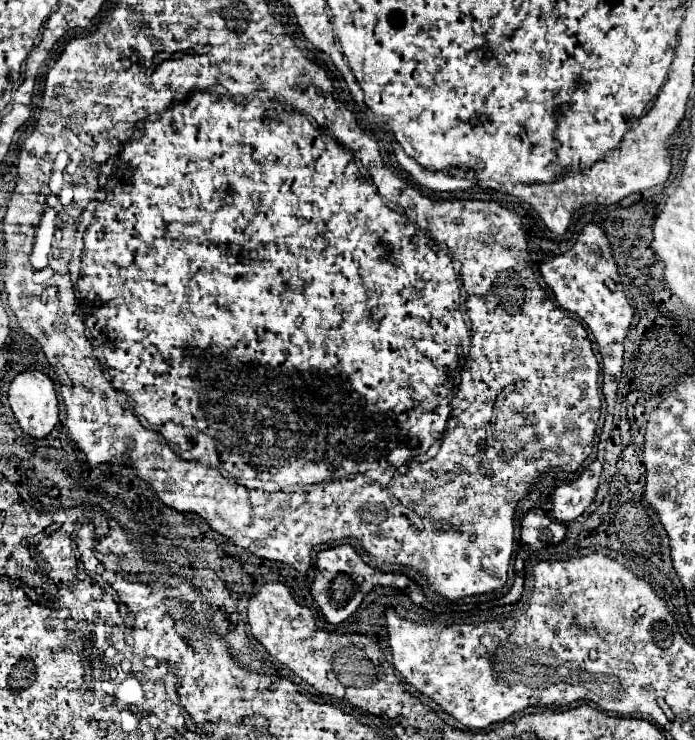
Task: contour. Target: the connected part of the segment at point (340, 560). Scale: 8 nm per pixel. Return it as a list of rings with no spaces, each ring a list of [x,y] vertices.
[[[350,543],[338,545],[338,547],[328,547],[318,551],[316,555],[316,577],[310,585],[310,593],[314,601],[320,605],[326,621],[338,625],[344,619],[348,619],[362,603],[362,599],[372,591],[374,585],[380,583],[382,571],[366,565],[358,553],[356,547]]]

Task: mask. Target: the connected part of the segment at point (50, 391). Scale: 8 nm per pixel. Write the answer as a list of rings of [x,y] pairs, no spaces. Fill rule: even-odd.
[[[22,371],[10,383],[8,403],[22,427],[32,437],[46,437],[58,423],[54,383],[40,371]]]

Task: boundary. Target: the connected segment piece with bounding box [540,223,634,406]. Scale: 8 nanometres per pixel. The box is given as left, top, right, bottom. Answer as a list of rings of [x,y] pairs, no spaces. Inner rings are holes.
[[[594,223],[584,225],[574,249],[564,255],[554,257],[548,263],[542,263],[540,273],[546,285],[554,291],[560,307],[576,313],[590,327],[598,343],[598,349],[600,349],[602,363],[604,363],[604,385],[602,385],[604,401],[607,406],[615,406],[618,381],[622,377],[622,355],[624,355],[622,343],[624,343],[624,337],[626,337],[626,331],[630,327],[634,313],[632,313],[632,307],[624,291],[610,289],[606,285],[606,281],[618,281],[614,277],[620,277],[620,275],[618,275],[618,269],[616,269],[616,263],[610,251],[610,243],[604,231]]]

